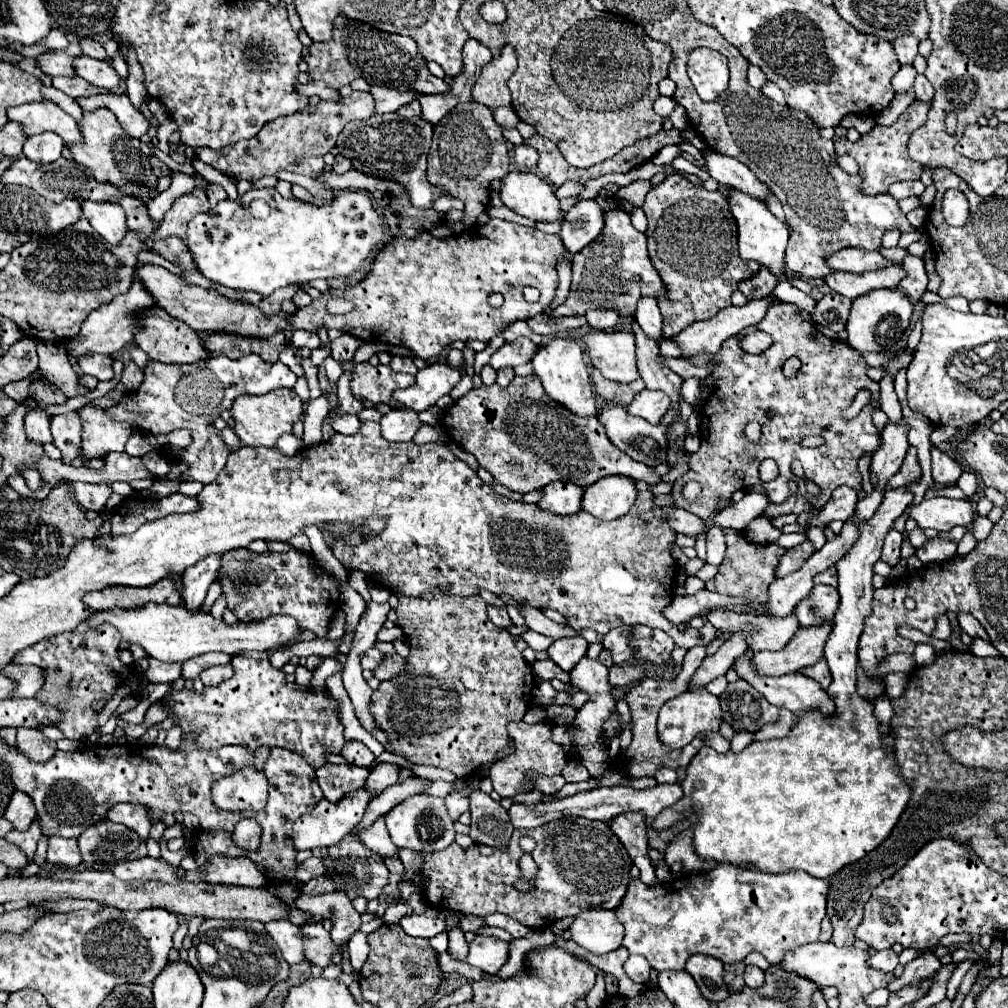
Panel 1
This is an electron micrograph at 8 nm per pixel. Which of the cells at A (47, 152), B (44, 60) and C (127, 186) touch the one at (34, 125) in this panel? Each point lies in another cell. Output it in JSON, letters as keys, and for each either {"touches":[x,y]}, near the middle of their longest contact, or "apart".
{"A":{"touches":[49,131]},"B":"apart","C":{"touches":[80,133]}}

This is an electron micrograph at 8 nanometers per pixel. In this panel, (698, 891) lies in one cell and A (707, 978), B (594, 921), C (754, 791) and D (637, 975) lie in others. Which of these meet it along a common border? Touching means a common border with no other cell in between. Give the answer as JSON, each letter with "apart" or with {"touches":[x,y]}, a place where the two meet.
{"A":{"touches":[702,954]},"B":{"touches":[622,925]},"C":{"touches":[789,871]},"D":{"touches":[643,956]}}

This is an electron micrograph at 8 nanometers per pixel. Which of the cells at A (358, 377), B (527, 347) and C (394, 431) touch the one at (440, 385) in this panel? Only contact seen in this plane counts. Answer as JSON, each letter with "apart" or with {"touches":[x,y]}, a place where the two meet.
{"A":{"touches":[402,388]},"B":"apart","C":{"touches":[410,408]}}

